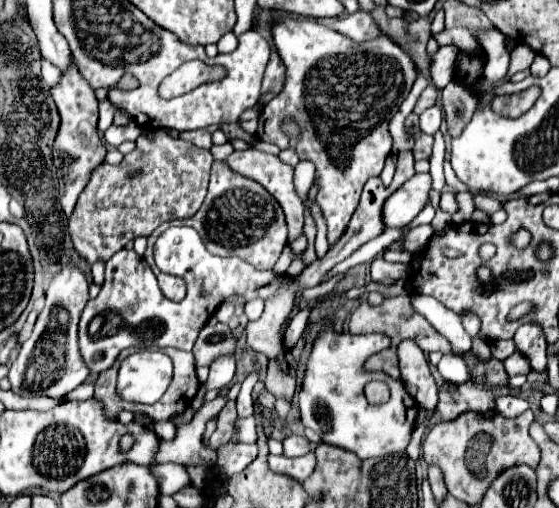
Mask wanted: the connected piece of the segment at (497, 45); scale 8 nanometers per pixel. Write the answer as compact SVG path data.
M497 29L479 33L479 37L481 37L481 45L487 55L485 79L503 81L509 71L509 51L505 48L505 37Z

